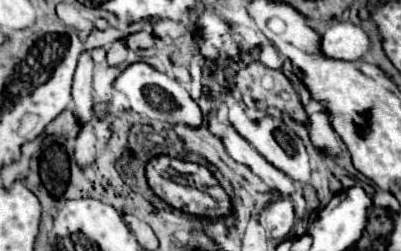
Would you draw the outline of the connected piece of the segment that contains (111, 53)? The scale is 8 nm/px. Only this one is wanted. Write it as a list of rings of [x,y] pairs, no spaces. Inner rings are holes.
[[[114,41],[108,49],[108,65],[120,65],[122,61],[126,61],[128,55],[128,47],[124,45],[124,41]]]

